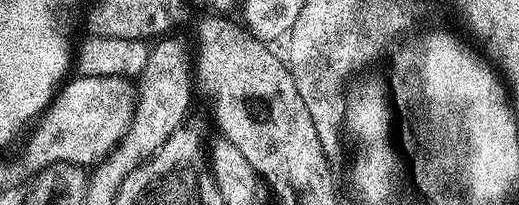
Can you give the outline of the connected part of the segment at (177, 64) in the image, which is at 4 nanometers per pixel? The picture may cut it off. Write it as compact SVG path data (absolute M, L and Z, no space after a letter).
M164 38L157 41L149 51L147 63L138 82L138 97L132 119L136 130L129 126L125 133L130 142L128 142L128 146L124 146L124 150L132 150L132 154L136 154L136 158L141 158L143 162L148 161L144 154L147 154L149 158L152 157L148 150L153 154L156 153L152 146L160 150L162 144L169 139L173 132L181 129L190 106L190 98L192 94L194 95L189 53L187 56L185 48L170 39Z

